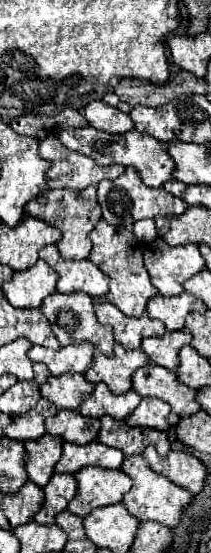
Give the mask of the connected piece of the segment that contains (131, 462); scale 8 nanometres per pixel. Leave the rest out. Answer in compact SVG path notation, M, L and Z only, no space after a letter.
M131 455L131 457L125 457L121 469L133 479L133 487L129 493L123 495L123 503L127 507L127 511L137 517L139 521L157 521L161 525L167 525L167 527L175 527L179 523L179 517L181 517L181 511L185 505L191 503L193 499L193 493L171 483L167 477L163 475L157 475L147 463L145 459L141 459L141 455Z

